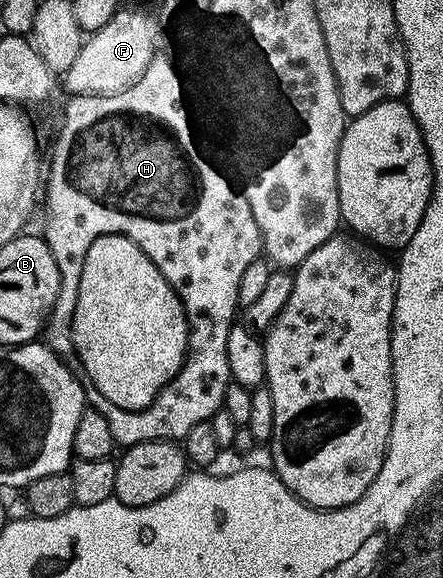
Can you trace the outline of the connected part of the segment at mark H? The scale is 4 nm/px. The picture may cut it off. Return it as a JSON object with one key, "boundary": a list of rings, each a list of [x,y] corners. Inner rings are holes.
{"boundary":[[[156,54],[145,67],[145,72],[141,74],[140,78],[119,93],[72,95],[67,100],[69,101],[68,104],[63,108],[63,121],[59,124],[59,133],[55,136],[55,146],[51,150],[51,165],[47,168],[47,217],[43,220],[41,235],[43,241],[49,246],[49,250],[53,250],[53,262],[57,262],[57,274],[59,275],[59,294],[49,321],[50,327],[52,329],[55,327],[57,331],[65,331],[65,333],[72,327],[85,256],[89,251],[89,246],[92,246],[94,240],[101,238],[102,235],[123,235],[135,242],[155,263],[157,270],[164,275],[165,281],[179,295],[183,301],[184,312],[190,321],[190,347],[187,350],[187,356],[184,358],[184,364],[181,366],[180,372],[161,389],[147,408],[130,412],[115,406],[111,401],[107,401],[92,386],[86,389],[86,403],[101,414],[105,414],[105,422],[109,422],[109,431],[112,432],[116,445],[122,446],[124,449],[129,449],[141,442],[153,442],[154,440],[182,442],[193,426],[197,423],[210,421],[211,417],[216,416],[222,409],[226,387],[233,383],[229,370],[229,334],[236,323],[235,312],[237,313],[239,308],[237,286],[241,286],[241,274],[245,274],[249,262],[260,259],[263,252],[263,239],[257,230],[257,222],[253,222],[253,212],[249,210],[249,202],[236,185],[235,188],[231,185],[231,176],[227,173],[226,166],[223,165],[223,156],[215,149],[214,142],[207,137],[207,124],[203,121],[202,114],[191,105],[191,100],[187,97],[187,88],[183,85],[182,78],[179,77],[180,69],[176,67],[173,60],[172,64],[169,57]]]}

